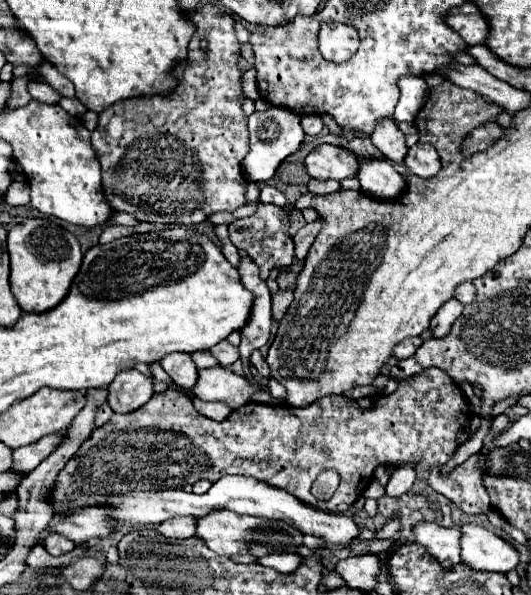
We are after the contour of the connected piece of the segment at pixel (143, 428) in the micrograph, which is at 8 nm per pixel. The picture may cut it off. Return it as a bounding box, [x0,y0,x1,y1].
[48,369,490,513]

